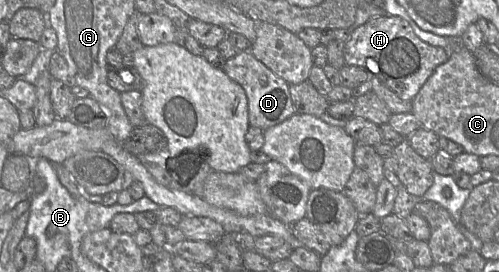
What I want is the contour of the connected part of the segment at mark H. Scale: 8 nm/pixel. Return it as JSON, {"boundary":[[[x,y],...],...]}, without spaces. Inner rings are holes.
{"boundary":[[[380,16],[370,18],[352,31],[345,43],[344,59],[347,65],[364,69],[368,79],[377,77],[400,99],[413,101],[435,69],[448,60],[448,51],[423,42],[401,17]]]}

